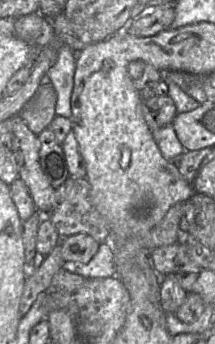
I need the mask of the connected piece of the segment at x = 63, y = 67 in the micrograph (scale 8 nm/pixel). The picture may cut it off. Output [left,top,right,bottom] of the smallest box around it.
[48,45,76,119]

